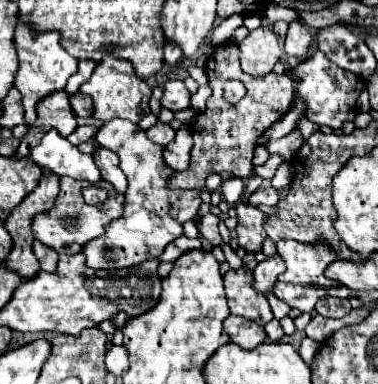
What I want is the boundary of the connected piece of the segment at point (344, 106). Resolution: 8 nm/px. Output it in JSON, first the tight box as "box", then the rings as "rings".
{"box":[290,51,362,129],"rings":[[[316,51],[310,59],[298,63],[294,69],[290,69],[290,75],[296,79],[296,95],[306,103],[306,117],[320,125],[330,129],[340,129],[342,123],[354,121],[356,117],[356,101],[362,93],[362,79],[352,75],[350,71],[344,71],[330,63],[324,53]]]}

